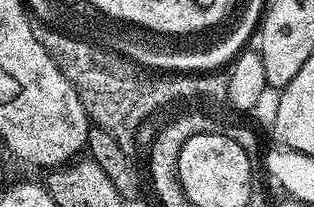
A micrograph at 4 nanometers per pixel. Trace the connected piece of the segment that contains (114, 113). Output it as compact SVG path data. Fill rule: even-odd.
M36 26L34 36L38 36L38 40L50 52L52 59L60 65L60 71L64 73L66 80L70 80L70 84L74 84L89 119L95 125L106 128L106 132L115 136L125 148L131 147L136 129L155 110L160 110L163 106L178 101L179 98L192 100L192 90L208 90L208 86L204 86L204 82L192 82L192 72L161 72L157 69L148 69L127 56L116 53L115 50L97 46L95 42L86 42L82 38L71 38L50 27L47 30L40 30L40 26Z

